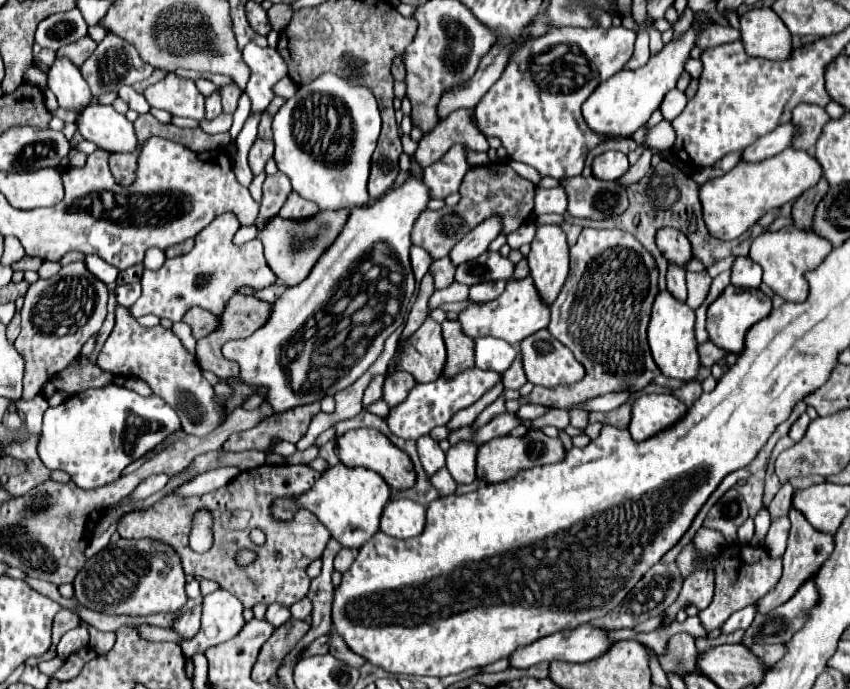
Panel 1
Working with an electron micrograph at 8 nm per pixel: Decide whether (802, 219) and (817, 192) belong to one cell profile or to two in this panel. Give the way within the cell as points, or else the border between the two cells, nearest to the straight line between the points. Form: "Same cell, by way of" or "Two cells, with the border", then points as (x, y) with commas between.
Same cell, by way of (807, 205)

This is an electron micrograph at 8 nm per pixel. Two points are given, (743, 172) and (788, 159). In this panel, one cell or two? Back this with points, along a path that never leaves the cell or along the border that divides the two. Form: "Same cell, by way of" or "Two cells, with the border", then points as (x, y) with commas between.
Same cell, by way of (778, 159)

